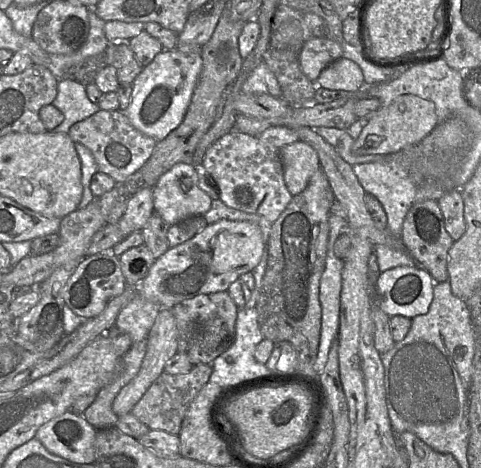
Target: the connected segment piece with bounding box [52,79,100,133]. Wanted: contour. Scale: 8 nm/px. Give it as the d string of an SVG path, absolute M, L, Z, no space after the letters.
M75 79L58 80L57 96L52 105L62 112L64 119L54 132L68 133L73 124L100 110L98 104L88 99L85 86Z

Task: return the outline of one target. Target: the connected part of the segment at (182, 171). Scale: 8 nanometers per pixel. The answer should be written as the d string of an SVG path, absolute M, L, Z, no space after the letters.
M177 163L153 187L154 214L173 226L211 209L212 199L199 186L200 168Z

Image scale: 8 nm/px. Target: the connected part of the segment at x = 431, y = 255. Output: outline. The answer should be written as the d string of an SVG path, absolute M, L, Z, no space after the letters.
M425 200L410 208L403 223L401 240L406 251L430 274L434 282L448 281L448 255L454 240L446 230L437 201Z

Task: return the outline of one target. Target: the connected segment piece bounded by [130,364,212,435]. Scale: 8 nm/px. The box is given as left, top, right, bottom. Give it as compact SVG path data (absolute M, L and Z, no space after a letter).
M211 364L194 365L192 369L185 374L171 375L163 372L151 384L130 413L150 430L163 430L170 434L178 435L190 403L201 388L209 382L211 373Z

